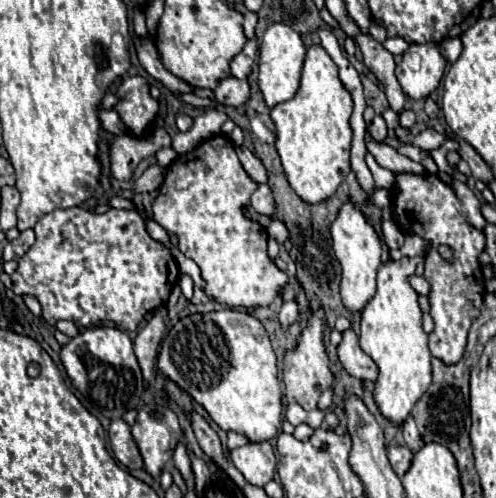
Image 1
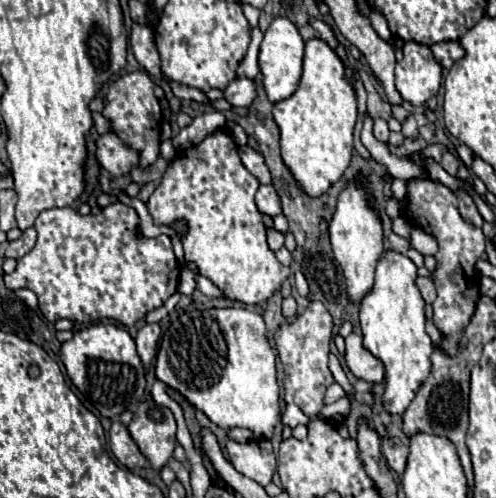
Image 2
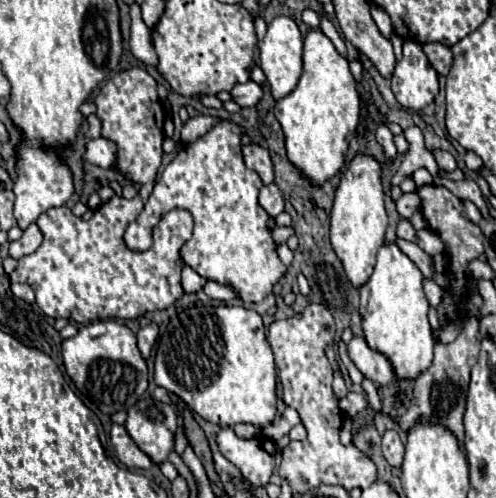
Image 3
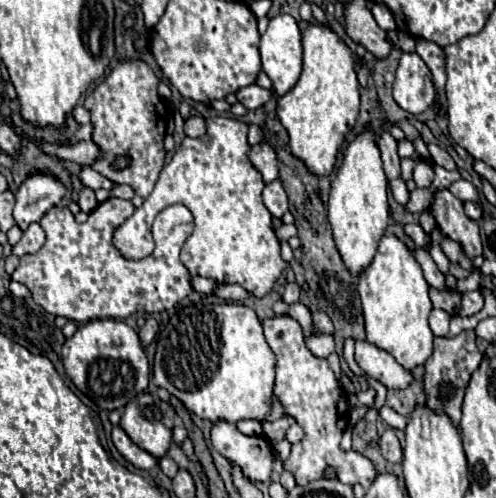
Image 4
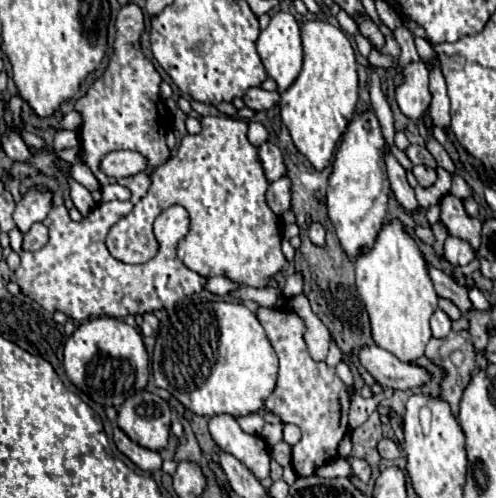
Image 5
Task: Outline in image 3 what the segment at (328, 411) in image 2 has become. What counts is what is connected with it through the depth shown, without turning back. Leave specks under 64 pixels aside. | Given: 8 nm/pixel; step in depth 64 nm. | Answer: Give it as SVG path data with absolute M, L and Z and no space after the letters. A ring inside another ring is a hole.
M348 392L348 394L339 401L340 410L342 410L342 413L347 418L350 416L351 419L364 410L367 404L367 398L363 394L356 392Z

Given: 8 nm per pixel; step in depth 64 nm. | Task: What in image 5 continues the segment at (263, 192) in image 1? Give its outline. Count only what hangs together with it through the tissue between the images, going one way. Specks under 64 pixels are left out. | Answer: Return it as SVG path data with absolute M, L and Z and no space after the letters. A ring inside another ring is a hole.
M288 176L274 180L266 194L266 202L272 208L272 212L282 216L282 212L286 212L290 208L290 200L292 200L292 182L288 180Z

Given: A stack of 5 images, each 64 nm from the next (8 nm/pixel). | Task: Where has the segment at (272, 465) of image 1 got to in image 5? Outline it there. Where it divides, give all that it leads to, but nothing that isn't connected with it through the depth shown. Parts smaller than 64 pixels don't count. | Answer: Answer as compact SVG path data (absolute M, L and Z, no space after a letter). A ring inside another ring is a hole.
M218 414L208 420L210 434L214 442L224 450L234 454L258 480L268 478L270 474L270 456L266 442L258 436L246 434L234 416Z

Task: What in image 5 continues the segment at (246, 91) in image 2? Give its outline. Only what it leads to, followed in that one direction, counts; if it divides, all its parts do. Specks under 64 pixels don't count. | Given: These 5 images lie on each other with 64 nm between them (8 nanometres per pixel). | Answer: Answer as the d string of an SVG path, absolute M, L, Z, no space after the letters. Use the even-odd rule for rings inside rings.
M250 88L244 96L244 102L248 108L252 110L270 110L274 106L278 106L280 102L280 94L278 92L266 92L262 88Z

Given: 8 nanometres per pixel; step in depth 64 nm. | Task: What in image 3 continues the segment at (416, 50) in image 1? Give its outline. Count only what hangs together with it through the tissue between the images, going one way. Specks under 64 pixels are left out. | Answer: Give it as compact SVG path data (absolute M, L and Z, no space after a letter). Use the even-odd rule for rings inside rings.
M414 40L404 42L404 56L392 76L392 92L402 108L414 112L434 102L438 94L438 74Z

